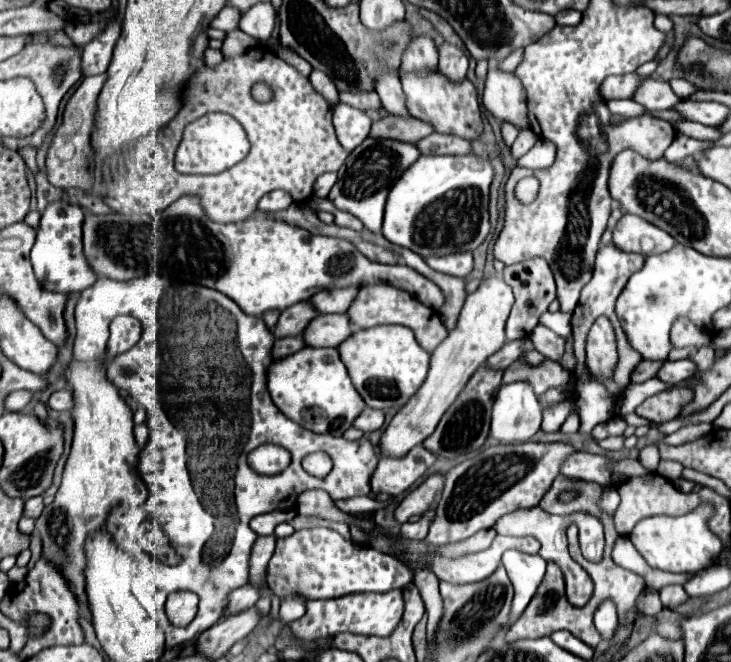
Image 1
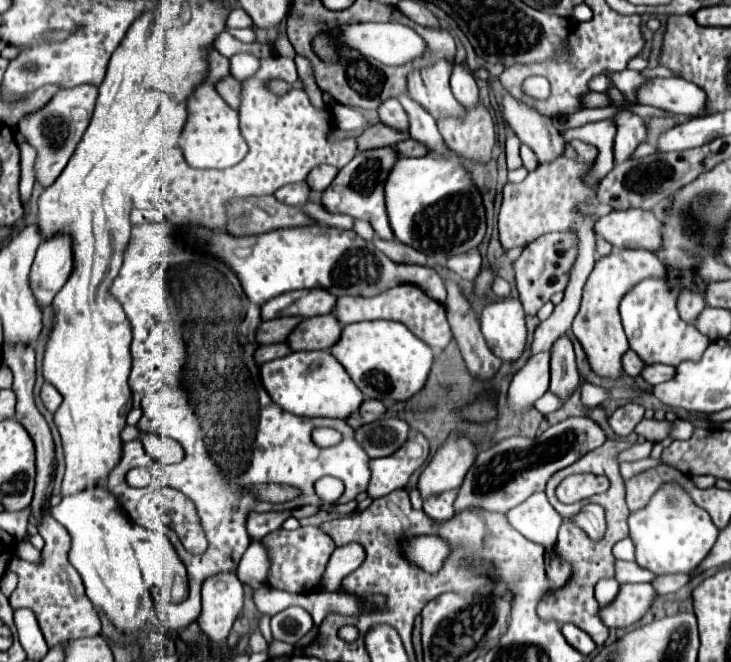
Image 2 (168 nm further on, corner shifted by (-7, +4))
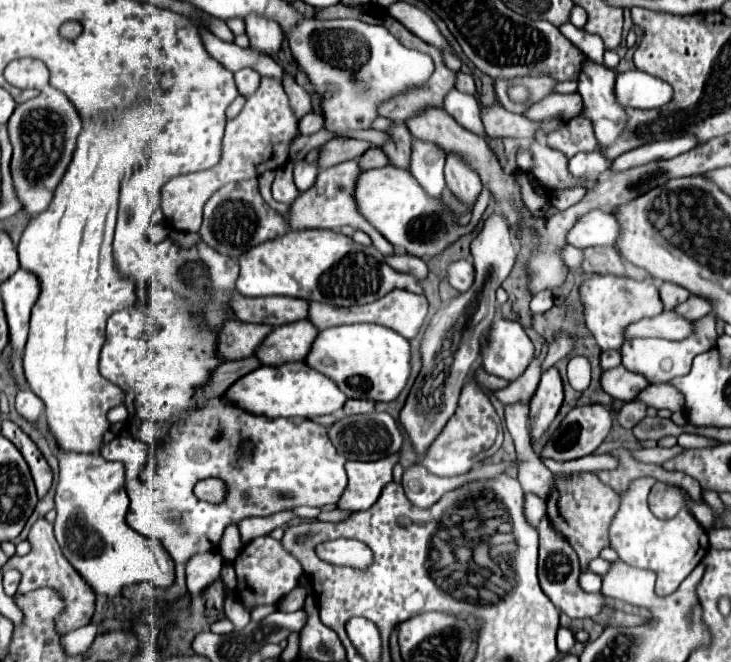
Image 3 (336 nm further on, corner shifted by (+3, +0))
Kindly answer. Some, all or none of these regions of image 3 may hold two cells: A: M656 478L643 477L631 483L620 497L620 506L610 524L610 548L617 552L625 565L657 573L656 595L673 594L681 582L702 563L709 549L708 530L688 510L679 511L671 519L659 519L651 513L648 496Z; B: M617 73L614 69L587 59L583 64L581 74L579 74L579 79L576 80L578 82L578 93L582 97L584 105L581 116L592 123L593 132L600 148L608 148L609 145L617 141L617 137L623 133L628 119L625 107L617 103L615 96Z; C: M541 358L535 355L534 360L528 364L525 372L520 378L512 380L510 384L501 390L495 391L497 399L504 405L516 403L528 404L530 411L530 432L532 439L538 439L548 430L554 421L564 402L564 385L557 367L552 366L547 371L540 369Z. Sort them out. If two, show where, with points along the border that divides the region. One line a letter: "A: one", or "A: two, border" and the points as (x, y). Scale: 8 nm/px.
A: one
B: one
C: two, border (542, 371), (536, 388), (528, 405)

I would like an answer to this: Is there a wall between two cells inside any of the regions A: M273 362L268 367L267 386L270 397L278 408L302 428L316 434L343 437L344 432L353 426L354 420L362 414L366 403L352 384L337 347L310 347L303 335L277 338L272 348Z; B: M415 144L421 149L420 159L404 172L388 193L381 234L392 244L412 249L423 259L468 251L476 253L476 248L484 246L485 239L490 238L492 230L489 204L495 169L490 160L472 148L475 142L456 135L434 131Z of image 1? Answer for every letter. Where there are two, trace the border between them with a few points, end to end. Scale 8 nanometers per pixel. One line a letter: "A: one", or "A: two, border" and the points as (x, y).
A: two, border (306, 345), (294, 353), (273, 360)
B: two, border (475, 151), (465, 154), (429, 153), (421, 155)

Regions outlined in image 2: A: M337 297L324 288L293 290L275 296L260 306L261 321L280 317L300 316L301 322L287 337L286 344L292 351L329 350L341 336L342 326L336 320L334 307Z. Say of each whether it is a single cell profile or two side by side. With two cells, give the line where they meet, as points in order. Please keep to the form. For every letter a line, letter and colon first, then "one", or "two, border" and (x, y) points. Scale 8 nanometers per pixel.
A: two, border (333, 313), (313, 315), (302, 319)

